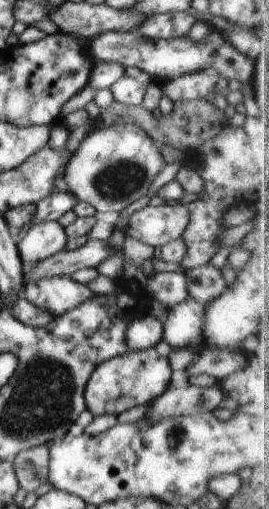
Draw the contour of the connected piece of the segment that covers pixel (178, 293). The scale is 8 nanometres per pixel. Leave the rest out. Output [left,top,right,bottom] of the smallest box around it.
[147,272,189,306]

